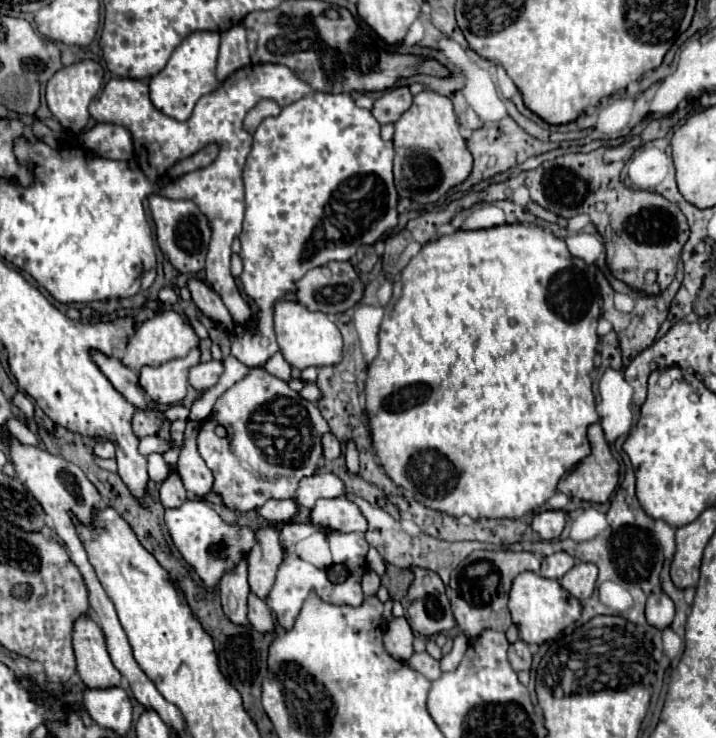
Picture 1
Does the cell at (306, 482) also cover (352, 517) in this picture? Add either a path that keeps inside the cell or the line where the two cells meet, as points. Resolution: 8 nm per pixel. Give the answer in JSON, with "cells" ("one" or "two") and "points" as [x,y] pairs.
{"cells":"two","points":[[310,510],[313,507],[315,507],[315,503],[317,503],[319,499],[334,499],[335,497],[341,497],[341,495],[344,495]]}

